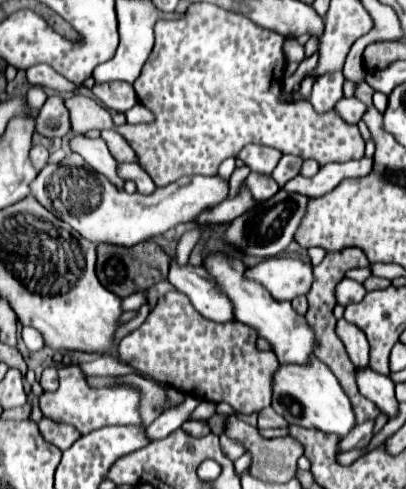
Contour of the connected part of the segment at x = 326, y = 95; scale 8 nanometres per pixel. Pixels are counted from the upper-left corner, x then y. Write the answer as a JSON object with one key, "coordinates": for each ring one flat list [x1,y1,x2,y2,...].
{"coordinates":[[338,70,338,72,332,72,332,74,320,76,314,82,314,88,312,88,312,94,310,94,310,104,314,104,316,112,326,112,326,110,336,106,336,102,344,96,342,94,344,80,346,78,344,78,342,70]]}

